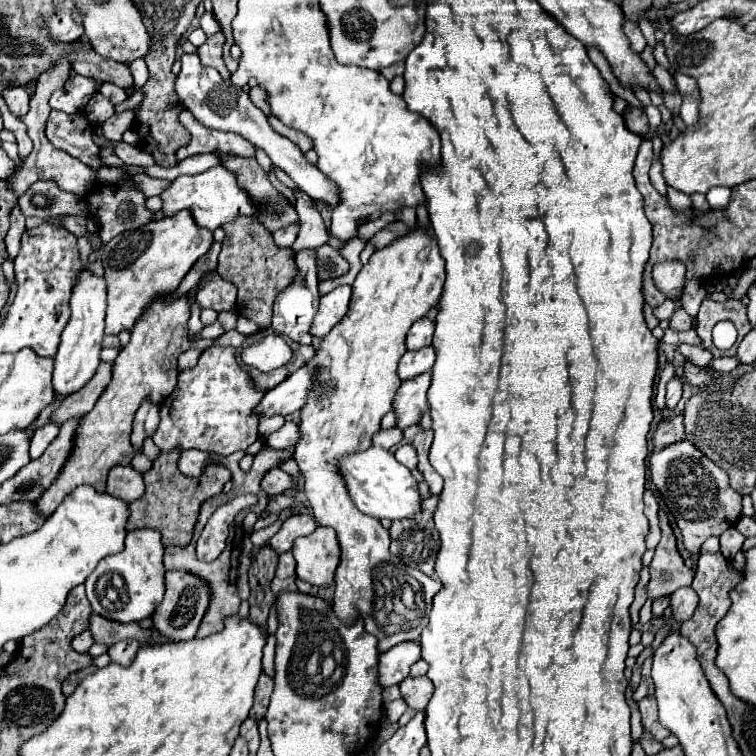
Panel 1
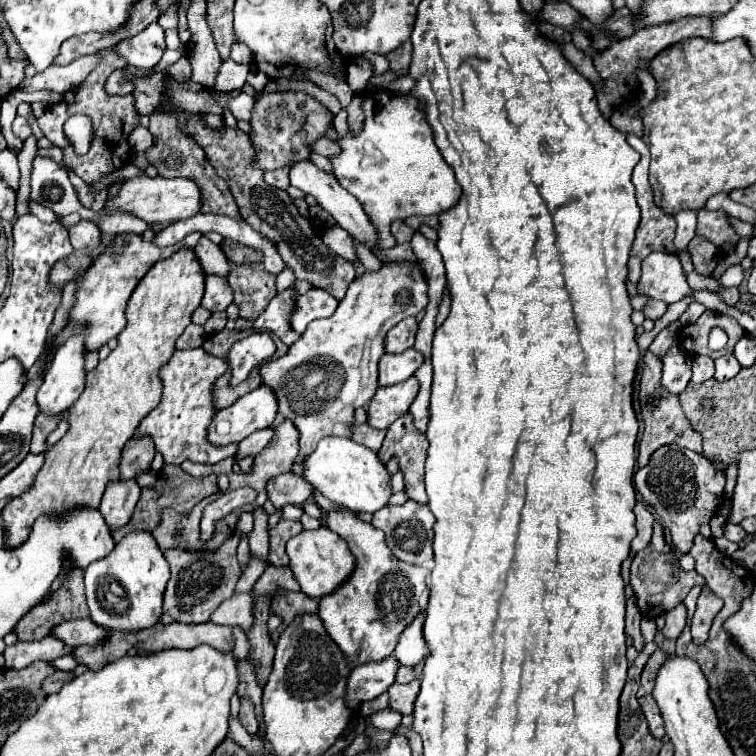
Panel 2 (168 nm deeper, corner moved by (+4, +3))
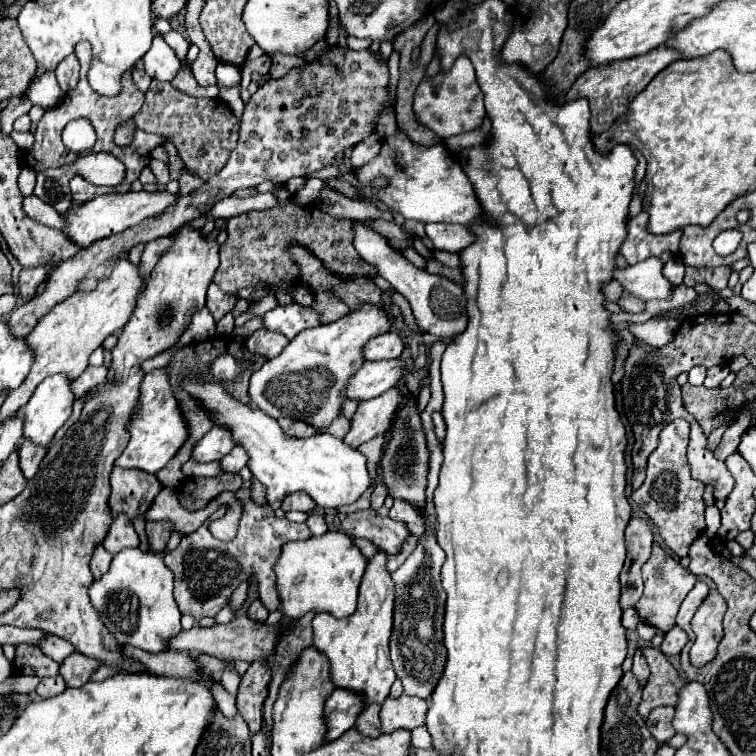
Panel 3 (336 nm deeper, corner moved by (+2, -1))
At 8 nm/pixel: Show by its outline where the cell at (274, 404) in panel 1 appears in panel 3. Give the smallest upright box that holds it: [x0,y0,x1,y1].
[192,428,234,462]

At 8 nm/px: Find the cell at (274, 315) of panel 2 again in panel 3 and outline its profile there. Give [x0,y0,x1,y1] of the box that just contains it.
[244,328,288,358]

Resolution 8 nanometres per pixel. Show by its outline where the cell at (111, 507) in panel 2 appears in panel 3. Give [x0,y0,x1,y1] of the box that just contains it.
[102,514,138,554]

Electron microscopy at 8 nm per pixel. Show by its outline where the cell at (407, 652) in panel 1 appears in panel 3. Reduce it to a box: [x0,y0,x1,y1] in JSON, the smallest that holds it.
[324,690,364,742]

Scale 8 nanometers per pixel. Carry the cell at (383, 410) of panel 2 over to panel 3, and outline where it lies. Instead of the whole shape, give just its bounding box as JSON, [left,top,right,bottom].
[344,388,402,448]

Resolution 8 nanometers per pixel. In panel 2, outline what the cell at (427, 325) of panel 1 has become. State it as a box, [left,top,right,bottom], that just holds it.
[386,318,418,352]

